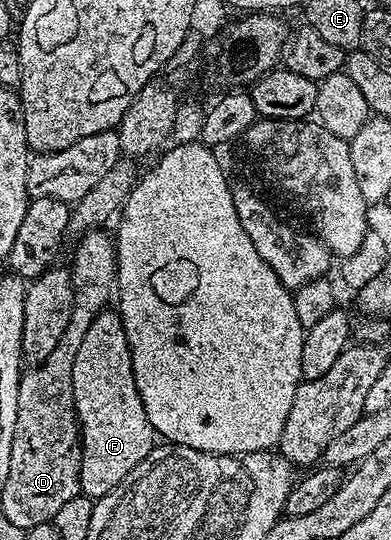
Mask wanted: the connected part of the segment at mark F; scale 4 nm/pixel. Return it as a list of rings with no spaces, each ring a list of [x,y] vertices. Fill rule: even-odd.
[[[115,309],[101,310],[87,329],[82,344],[78,344],[78,352],[74,356],[72,403],[76,409],[76,421],[80,423],[80,493],[95,500],[122,484],[128,473],[137,464],[142,464],[146,456],[150,456],[153,446],[158,442],[158,435],[150,424],[150,416],[146,416],[142,396],[138,396],[138,388],[134,384],[134,368],[126,332]]]

